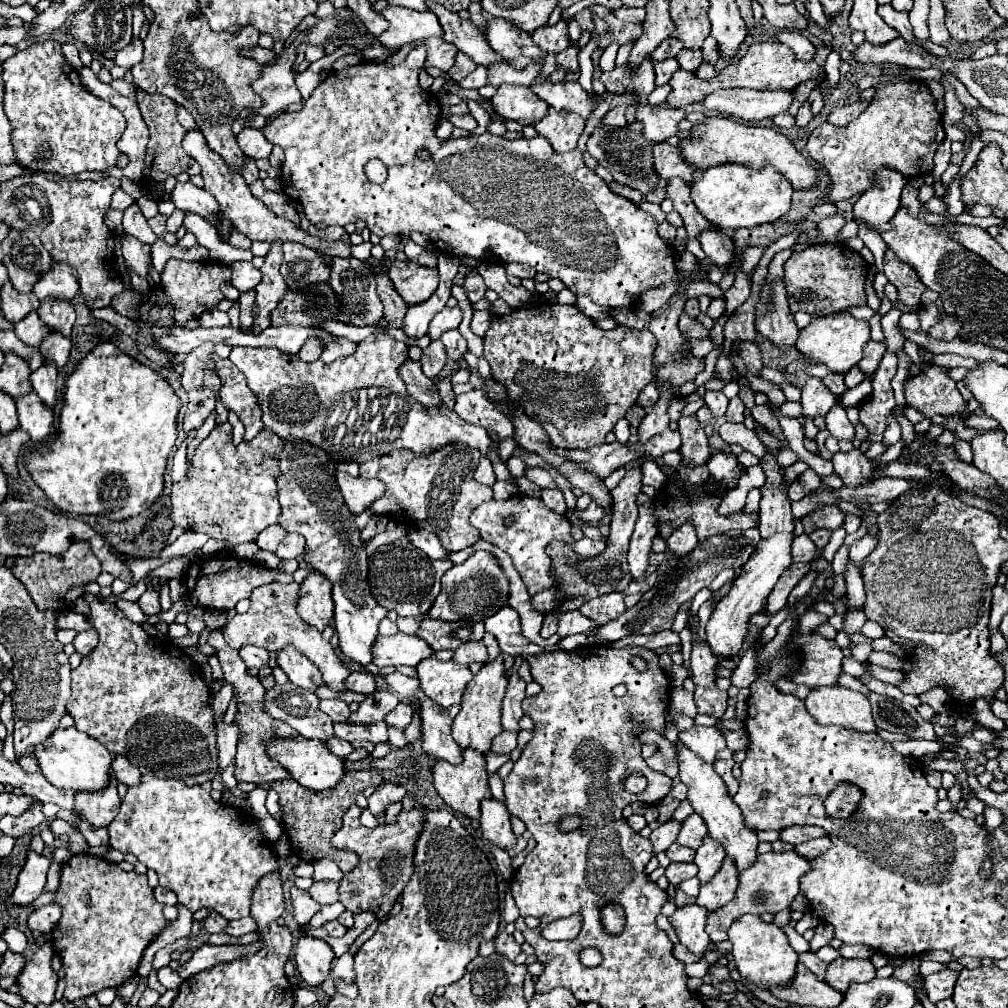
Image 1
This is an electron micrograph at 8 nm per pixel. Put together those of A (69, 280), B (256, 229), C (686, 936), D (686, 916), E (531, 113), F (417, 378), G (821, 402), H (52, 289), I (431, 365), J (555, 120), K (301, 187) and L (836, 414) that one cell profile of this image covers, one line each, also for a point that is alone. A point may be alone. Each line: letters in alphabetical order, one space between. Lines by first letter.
A H
B
C D
E
F
G
I
J
K
L

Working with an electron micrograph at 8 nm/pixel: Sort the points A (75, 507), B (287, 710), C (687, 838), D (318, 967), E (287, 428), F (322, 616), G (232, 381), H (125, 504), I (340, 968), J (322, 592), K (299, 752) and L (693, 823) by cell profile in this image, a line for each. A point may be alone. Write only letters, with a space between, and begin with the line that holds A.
A H
B
C L
D
E
F J
G
I
K

